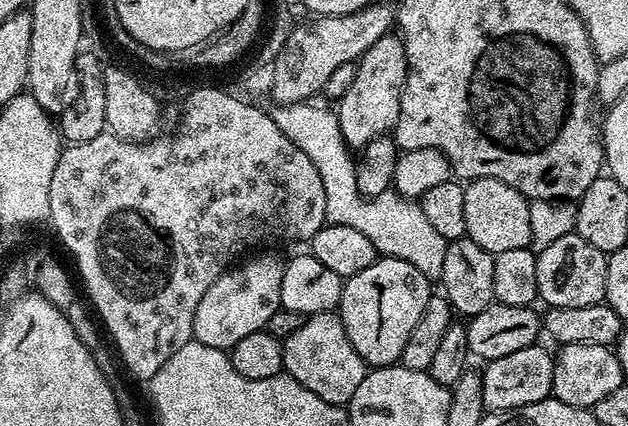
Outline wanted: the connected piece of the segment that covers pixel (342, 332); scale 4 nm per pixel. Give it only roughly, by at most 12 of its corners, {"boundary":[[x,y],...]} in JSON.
{"boundary":[[335,312],[283,338],[283,372],[347,406],[366,366]]}

